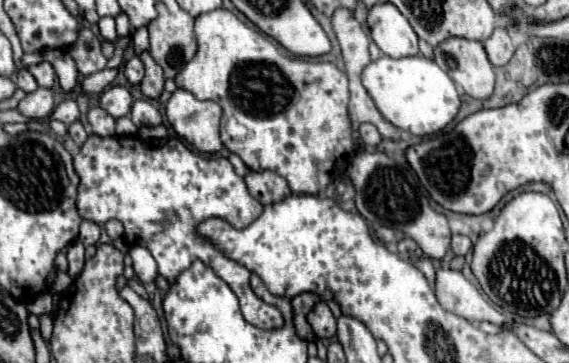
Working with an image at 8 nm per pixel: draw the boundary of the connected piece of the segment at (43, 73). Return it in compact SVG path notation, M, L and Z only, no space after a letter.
M42 61L38 65L30 65L28 71L36 77L38 85L40 87L52 87L54 85L54 79L56 79L56 73L54 73L54 67L48 63L48 61Z

